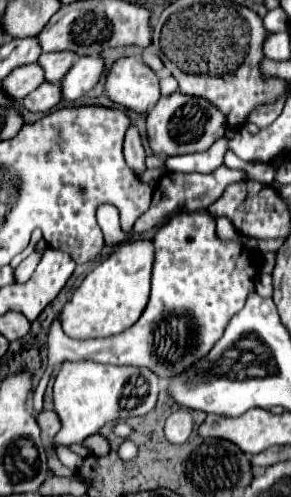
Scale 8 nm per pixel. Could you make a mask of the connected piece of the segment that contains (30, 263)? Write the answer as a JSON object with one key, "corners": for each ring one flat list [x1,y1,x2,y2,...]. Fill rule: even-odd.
{"corners":[[34,251,30,257,26,257,18,267,16,267,16,283,26,283,28,279,30,279,30,275,34,273,34,269,38,267,38,263,40,263,40,259,42,259,42,255,38,253,38,251]]}

